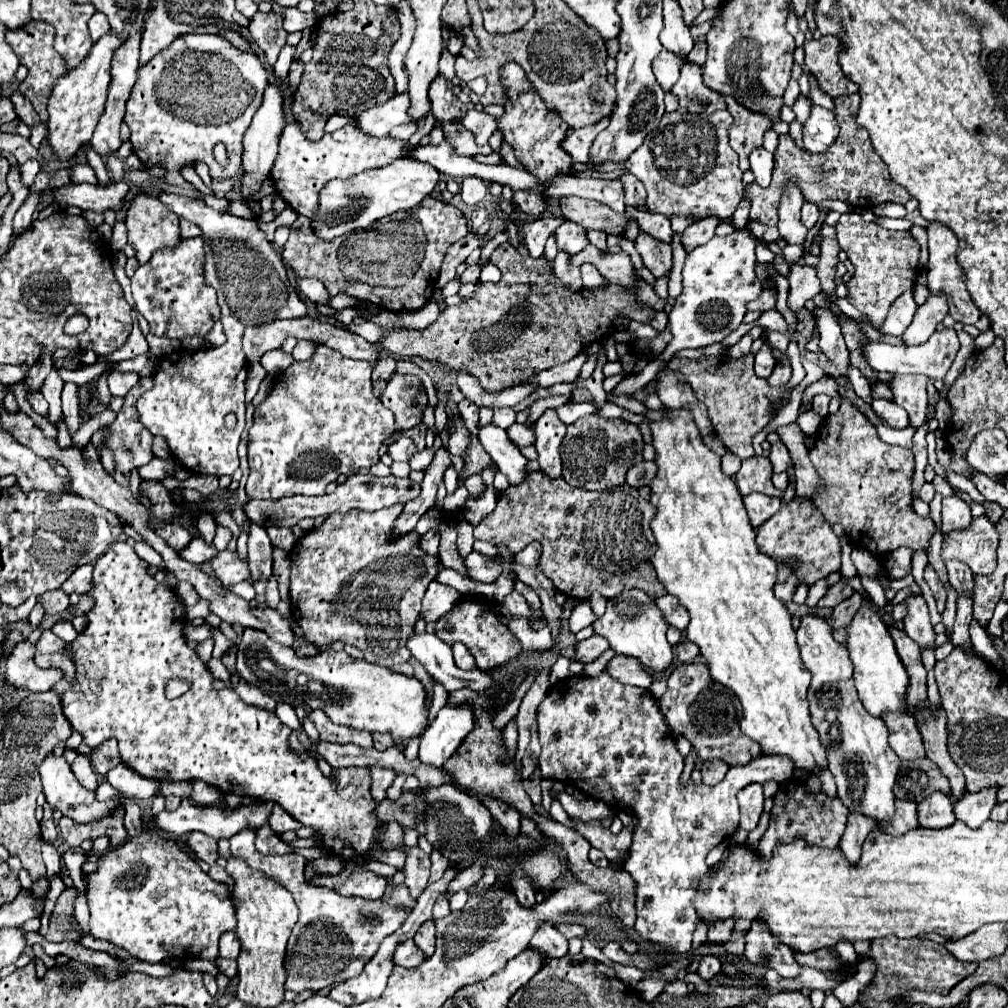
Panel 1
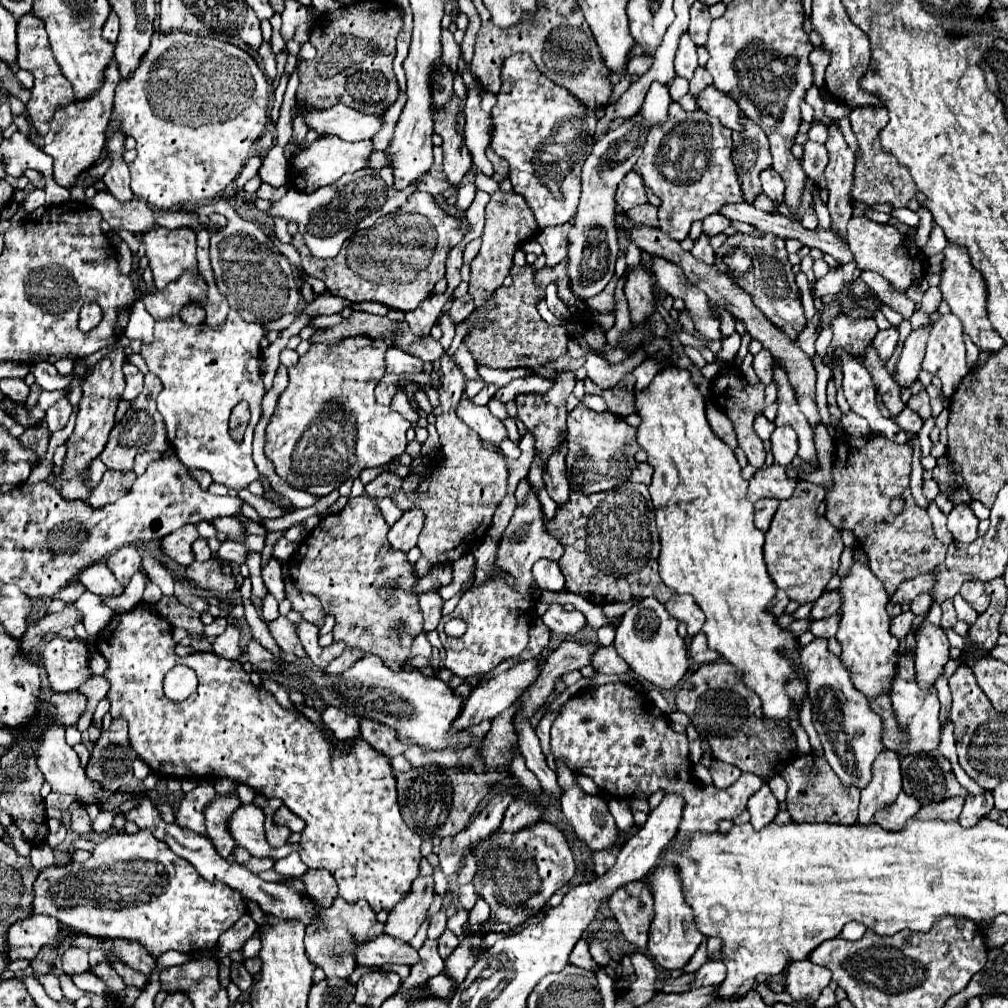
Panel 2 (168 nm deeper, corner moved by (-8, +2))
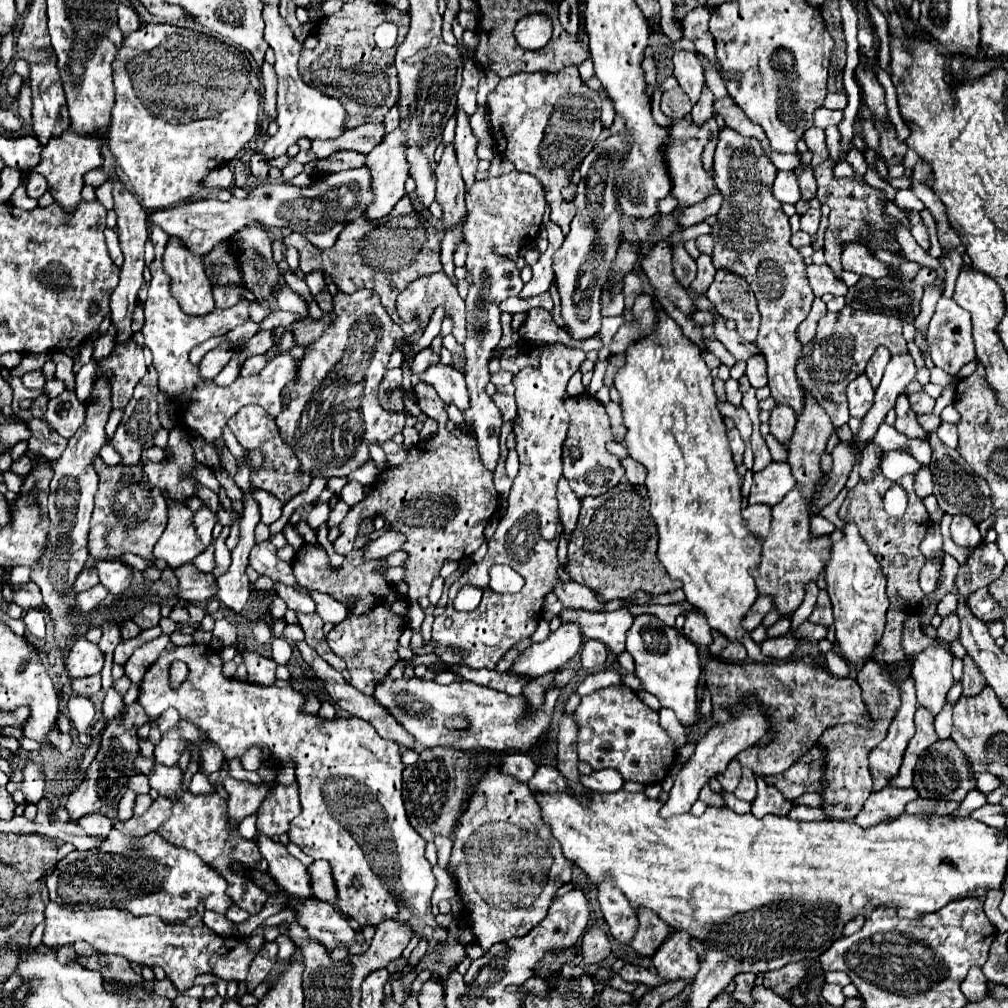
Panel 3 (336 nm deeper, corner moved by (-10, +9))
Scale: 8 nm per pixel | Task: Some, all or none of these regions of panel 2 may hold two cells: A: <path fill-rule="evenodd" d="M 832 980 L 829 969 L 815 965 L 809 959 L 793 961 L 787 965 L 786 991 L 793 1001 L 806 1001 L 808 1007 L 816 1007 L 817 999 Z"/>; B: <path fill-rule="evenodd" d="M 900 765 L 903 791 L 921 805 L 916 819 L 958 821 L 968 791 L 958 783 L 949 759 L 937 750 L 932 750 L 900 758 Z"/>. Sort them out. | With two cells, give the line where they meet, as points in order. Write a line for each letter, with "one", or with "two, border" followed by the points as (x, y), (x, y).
A: one
B: two, border (964, 798), (962, 796), (952, 796), (921, 806)

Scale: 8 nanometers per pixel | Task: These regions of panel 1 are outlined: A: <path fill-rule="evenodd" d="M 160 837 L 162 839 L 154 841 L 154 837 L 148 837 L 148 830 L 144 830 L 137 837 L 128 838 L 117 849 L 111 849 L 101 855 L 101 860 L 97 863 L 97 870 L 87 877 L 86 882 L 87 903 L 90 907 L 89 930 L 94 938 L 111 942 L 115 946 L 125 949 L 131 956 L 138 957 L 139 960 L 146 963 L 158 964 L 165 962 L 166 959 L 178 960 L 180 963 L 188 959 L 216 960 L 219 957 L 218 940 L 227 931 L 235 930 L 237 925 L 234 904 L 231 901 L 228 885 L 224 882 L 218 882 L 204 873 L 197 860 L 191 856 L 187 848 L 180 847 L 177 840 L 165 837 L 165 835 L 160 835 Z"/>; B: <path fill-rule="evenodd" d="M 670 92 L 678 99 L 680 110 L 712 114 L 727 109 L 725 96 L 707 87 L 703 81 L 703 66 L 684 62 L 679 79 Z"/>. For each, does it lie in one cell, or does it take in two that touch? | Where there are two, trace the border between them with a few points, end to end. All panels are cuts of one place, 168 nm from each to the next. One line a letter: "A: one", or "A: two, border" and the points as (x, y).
A: one
B: one

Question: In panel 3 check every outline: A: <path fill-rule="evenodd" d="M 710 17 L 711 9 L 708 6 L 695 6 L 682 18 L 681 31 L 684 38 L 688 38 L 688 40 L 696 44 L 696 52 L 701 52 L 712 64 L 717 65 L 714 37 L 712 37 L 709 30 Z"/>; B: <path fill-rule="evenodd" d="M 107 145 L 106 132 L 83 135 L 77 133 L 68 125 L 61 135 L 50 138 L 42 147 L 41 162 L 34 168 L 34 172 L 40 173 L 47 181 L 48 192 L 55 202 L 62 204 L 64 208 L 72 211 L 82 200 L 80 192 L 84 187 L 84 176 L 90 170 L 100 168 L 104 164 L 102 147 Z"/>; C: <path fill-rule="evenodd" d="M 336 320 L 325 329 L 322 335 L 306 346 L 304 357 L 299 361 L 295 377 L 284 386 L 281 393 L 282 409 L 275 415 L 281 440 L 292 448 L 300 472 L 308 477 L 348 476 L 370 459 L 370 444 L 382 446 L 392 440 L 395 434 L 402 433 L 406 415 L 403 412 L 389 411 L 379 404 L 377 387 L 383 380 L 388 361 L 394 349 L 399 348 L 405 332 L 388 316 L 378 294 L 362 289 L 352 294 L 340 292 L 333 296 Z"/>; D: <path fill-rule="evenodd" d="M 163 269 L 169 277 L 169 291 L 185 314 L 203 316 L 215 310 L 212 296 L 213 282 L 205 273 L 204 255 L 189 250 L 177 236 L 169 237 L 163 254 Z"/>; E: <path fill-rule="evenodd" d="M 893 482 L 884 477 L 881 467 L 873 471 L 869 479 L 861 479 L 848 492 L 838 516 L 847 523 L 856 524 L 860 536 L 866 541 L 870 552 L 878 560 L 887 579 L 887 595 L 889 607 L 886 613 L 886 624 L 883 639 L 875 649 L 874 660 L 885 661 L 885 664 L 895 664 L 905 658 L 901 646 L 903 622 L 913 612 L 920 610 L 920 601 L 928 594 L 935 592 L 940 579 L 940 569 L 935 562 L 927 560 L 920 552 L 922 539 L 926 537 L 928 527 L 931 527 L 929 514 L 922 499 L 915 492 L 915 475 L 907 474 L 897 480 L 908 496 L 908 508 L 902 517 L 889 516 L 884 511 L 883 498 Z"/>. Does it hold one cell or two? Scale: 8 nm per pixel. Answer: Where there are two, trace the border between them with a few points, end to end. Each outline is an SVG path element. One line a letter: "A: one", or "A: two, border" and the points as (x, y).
A: one
B: one
C: one
D: one
E: two, border (927, 560), (918, 575), (919, 587), (925, 595)

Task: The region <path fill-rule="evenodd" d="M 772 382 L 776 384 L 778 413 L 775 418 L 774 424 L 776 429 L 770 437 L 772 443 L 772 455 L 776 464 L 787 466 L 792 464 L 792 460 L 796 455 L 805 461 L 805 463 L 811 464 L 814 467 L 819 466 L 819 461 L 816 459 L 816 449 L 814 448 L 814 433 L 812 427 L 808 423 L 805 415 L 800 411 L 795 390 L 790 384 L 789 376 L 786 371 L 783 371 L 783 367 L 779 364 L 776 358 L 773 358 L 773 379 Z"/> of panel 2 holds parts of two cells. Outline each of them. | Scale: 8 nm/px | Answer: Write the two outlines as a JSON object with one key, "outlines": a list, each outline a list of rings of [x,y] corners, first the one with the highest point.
{"outlines":[[[[773,358],[773,379],[776,384],[778,413],[774,424],[778,427],[789,426],[797,435],[799,449],[797,456],[814,467],[819,466],[814,448],[814,433],[805,415],[800,411],[795,390],[790,384],[789,376],[776,358]]],[[[776,426],[773,432],[769,440],[772,443],[771,452],[774,462],[782,466],[792,464],[799,449],[794,429],[789,426]]]]}

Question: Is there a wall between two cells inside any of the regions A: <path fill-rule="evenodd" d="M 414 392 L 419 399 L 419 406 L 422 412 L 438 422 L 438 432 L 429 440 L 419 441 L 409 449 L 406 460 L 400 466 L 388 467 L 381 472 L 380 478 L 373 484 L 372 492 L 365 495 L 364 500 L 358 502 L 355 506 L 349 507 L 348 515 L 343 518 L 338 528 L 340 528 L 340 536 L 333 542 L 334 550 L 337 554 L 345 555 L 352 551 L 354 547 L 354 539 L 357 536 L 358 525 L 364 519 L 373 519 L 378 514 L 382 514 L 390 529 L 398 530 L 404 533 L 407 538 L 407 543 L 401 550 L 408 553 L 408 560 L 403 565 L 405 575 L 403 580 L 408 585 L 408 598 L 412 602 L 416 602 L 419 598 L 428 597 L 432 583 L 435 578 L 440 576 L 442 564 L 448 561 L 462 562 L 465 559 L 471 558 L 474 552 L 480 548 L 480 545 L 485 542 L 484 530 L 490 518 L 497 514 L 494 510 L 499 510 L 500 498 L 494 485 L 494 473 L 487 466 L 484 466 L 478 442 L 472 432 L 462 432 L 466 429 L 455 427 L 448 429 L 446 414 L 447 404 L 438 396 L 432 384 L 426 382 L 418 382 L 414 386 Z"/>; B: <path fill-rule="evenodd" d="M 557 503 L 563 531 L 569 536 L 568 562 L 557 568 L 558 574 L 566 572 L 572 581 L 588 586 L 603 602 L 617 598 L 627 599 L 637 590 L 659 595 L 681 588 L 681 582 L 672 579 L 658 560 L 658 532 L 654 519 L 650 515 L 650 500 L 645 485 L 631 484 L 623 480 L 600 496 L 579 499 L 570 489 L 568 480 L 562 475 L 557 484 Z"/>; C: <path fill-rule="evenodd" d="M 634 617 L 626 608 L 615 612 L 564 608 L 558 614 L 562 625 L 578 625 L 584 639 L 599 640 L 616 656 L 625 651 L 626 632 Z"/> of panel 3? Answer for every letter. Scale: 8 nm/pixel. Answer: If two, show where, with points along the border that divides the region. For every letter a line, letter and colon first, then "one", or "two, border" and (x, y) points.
A: one
B: two, border (581, 499), (575, 526), (570, 533), (570, 537)
C: one

